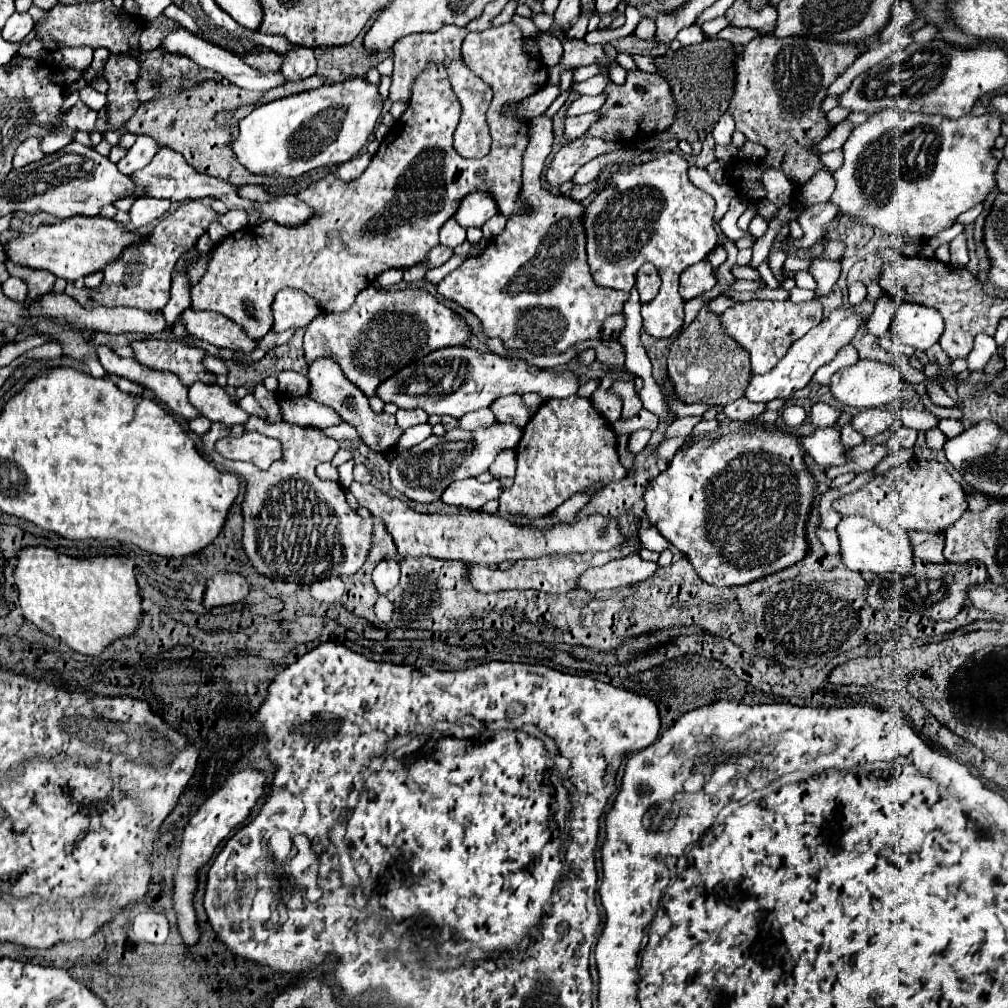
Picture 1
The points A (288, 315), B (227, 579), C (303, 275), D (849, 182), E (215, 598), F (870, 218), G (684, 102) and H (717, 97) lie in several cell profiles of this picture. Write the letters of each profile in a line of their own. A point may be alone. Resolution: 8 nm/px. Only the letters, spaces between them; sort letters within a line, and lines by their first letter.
A
B E
C
D F
G H

